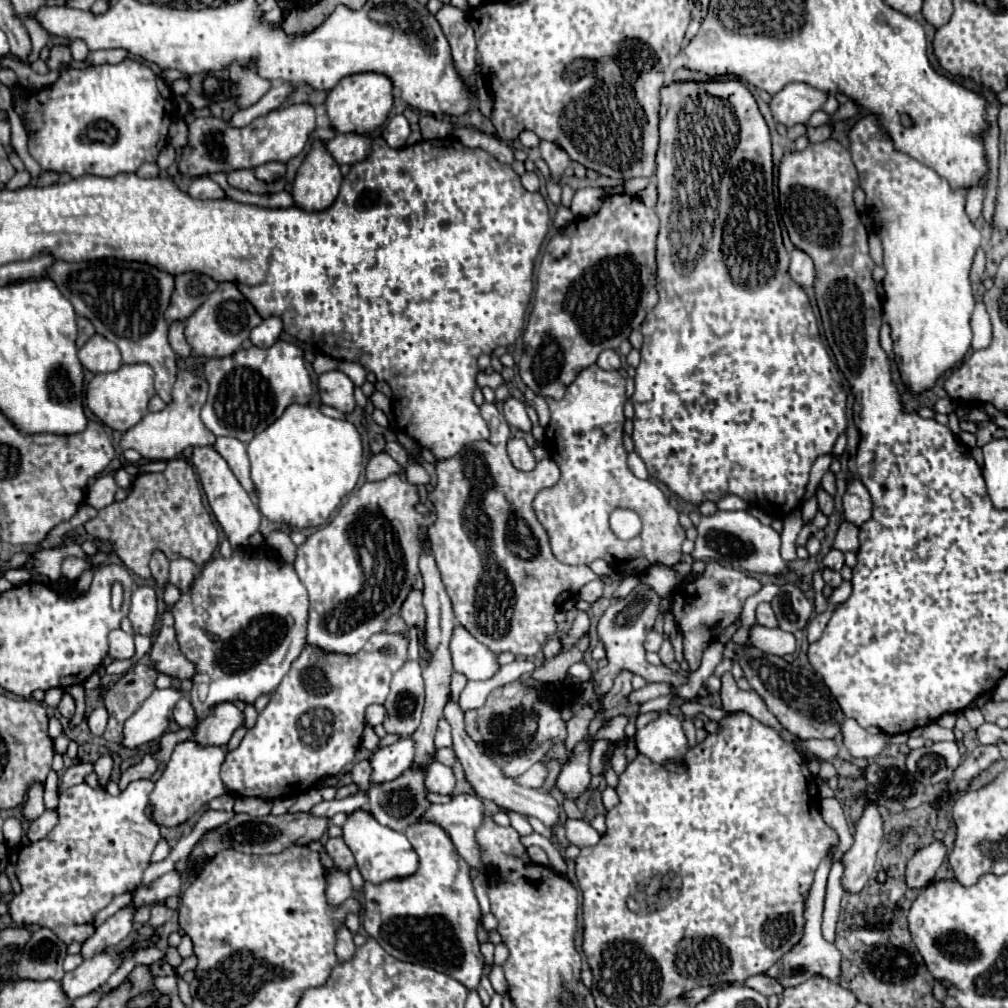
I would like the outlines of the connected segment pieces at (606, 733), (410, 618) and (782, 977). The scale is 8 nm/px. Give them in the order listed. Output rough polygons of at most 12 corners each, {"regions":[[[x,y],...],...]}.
{"regions":[[[616,716],[608,728],[600,728],[594,738],[610,742],[624,736],[628,716]],[[410,592],[400,616],[408,628],[418,628],[420,658],[432,654],[424,646],[426,610],[422,594]],[[838,846],[816,870],[802,938],[764,974],[784,988],[810,976],[838,980],[840,952],[820,932],[826,878]]]}

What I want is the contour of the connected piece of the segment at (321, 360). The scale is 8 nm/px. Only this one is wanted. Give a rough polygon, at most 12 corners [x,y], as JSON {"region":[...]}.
{"region":[[316,356],[314,370],[322,374],[324,370],[334,370],[336,360],[330,356]]}

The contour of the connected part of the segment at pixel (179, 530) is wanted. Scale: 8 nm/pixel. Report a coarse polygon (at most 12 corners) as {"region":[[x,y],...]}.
{"region":[[194,468],[138,474],[84,524],[150,578],[154,548],[198,568],[218,548]]}

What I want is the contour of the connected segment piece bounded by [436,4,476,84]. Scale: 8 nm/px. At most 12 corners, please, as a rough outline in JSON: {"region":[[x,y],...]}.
{"region":[[444,4],[436,20],[458,70],[476,82],[476,40],[462,10]]}

